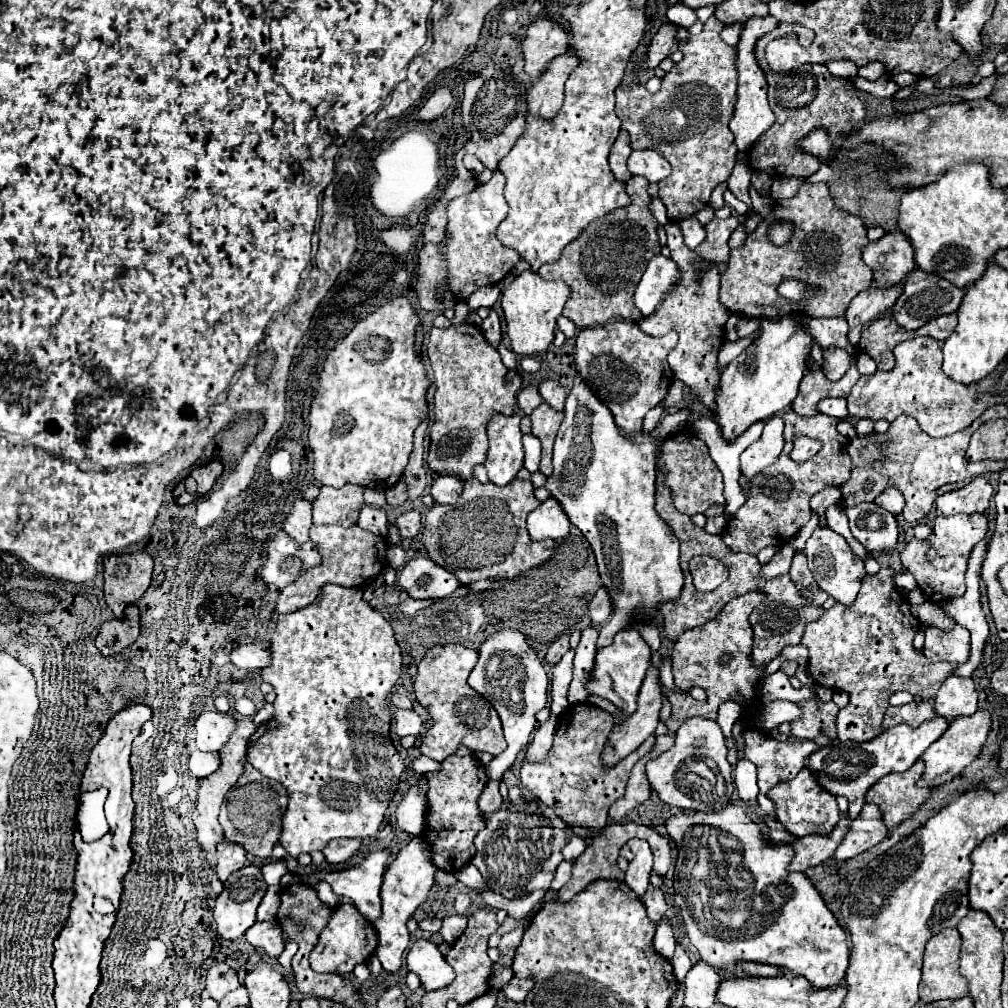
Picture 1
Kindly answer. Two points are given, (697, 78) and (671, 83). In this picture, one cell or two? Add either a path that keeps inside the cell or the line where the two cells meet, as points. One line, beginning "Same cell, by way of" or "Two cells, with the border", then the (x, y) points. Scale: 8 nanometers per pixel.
Same cell, by way of (671, 81)

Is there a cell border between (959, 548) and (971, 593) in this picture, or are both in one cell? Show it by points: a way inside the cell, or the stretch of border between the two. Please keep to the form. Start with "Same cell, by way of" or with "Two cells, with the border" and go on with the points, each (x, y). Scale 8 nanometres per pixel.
Two cells, with the border (938, 604), (948, 601), (950, 598), (964, 595), (966, 591), (965, 575), (972, 550), (983, 539), (987, 538)

